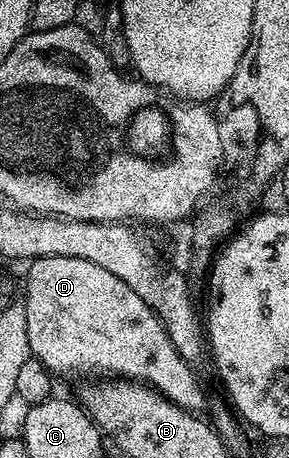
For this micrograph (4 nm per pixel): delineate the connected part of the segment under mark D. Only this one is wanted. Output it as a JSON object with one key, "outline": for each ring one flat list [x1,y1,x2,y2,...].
{"outline":[[65,256,37,258,27,270,27,299,22,299,25,308,25,320,29,328,29,348,32,355,45,364,52,376,59,374,63,378,85,376,95,380,130,380,141,382,158,390,161,396,168,398,188,412,199,412,203,406,203,392,195,379,196,371,173,348,173,340,165,332,161,320,125,284,117,280,113,272,105,272,98,264,89,264,89,260,77,260]]}

